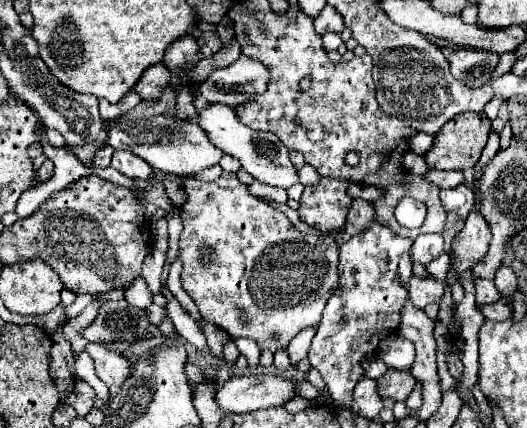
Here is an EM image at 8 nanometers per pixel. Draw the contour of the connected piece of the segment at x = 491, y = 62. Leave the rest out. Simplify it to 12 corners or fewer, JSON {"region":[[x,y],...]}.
{"region":[[460,49],[448,57],[452,75],[482,87],[500,57]]}

